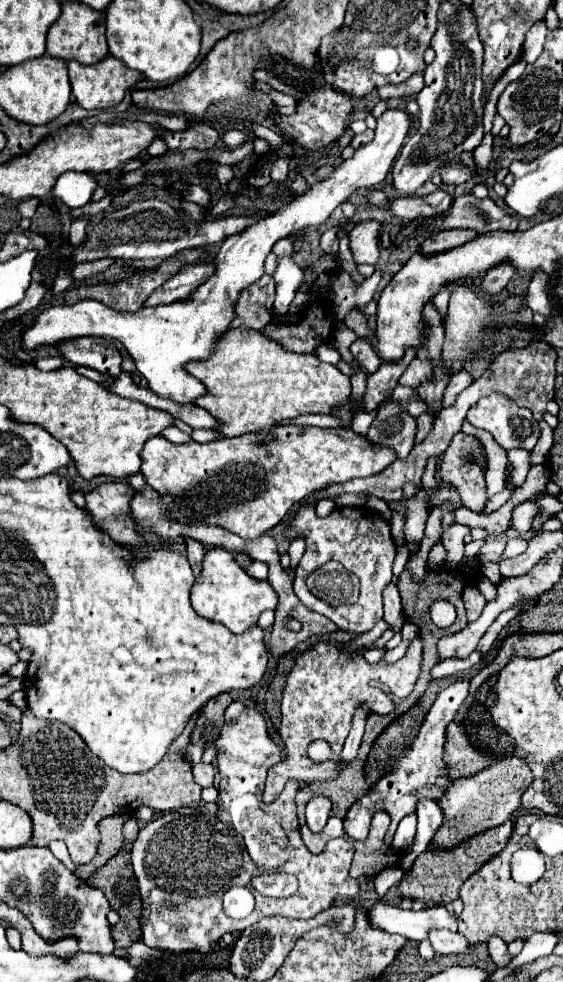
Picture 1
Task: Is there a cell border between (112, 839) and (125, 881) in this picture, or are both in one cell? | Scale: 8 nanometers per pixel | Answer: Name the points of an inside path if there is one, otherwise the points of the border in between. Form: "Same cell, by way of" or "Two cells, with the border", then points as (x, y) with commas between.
Two cells, with the border (102, 865), (105, 865), (123, 847), (122, 829), (124, 821), (127, 820), (127, 815)

